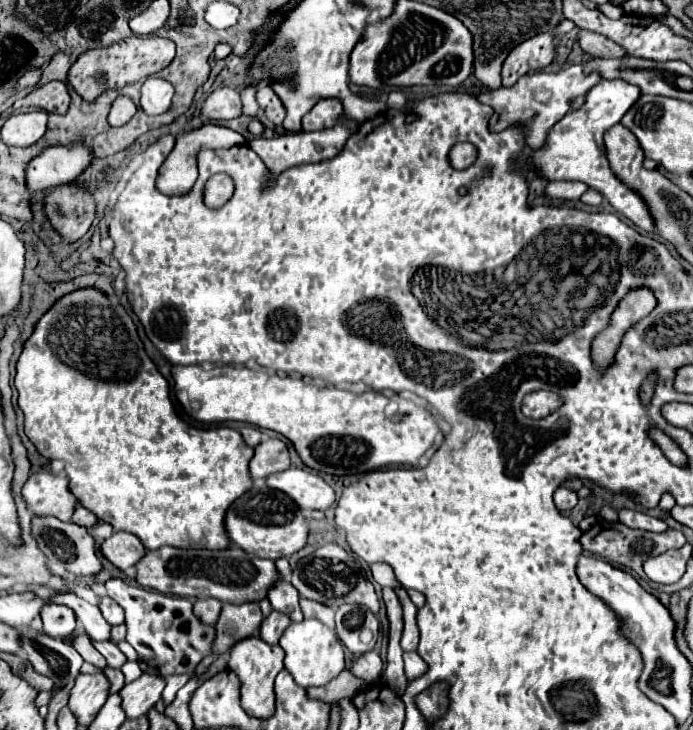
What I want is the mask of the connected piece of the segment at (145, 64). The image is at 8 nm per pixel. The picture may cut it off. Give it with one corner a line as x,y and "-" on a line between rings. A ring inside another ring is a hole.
132,36
132,38
124,38
116,42
110,48
94,48
94,50
82,52
78,60
72,64
68,72
68,80
84,100
94,100
106,90
112,90
112,88
118,90
160,72
172,62
174,54
176,54
176,46
172,40
158,38
158,36
146,36
146,38
-
96,76
102,76
102,80
98,80

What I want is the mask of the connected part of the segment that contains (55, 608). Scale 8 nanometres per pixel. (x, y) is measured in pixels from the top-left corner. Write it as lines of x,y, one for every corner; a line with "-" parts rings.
46,604
40,610
40,618
44,622
44,632
48,636
68,638
68,636
72,636
74,628
76,628
76,614
68,606

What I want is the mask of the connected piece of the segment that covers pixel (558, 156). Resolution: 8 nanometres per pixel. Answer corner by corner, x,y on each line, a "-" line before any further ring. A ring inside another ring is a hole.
620,78
602,80
586,94
586,102
578,110
568,112
560,122
556,122
550,128
546,144
542,146
540,152
536,152
532,164
536,166
538,174
546,176
548,180
586,182
590,188
598,190
616,212
620,212
630,222
634,222
634,226
638,226
646,232
656,232
656,224
654,224
648,204
642,200
642,196
638,192
628,188
622,180
618,180
612,174
606,157
606,148
604,148
604,132
608,128
612,128
614,124
618,124
638,98
640,98
638,86
634,86
626,80
620,80

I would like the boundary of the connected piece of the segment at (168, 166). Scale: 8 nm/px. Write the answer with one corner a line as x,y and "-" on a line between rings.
204,124
202,128
198,130
192,130
190,134
186,136
178,136
176,138
176,144
174,144
174,150
168,154
168,158
164,160
160,172
158,172
158,180
156,180
156,186
158,190
162,190
164,194
184,194
186,190
190,190
196,182
196,154
200,150
206,150
206,148
212,148
212,150
218,150
218,148
226,148
226,146
236,146
246,144
247,140
244,136
240,136
238,132
226,128
226,126
220,126
220,124

